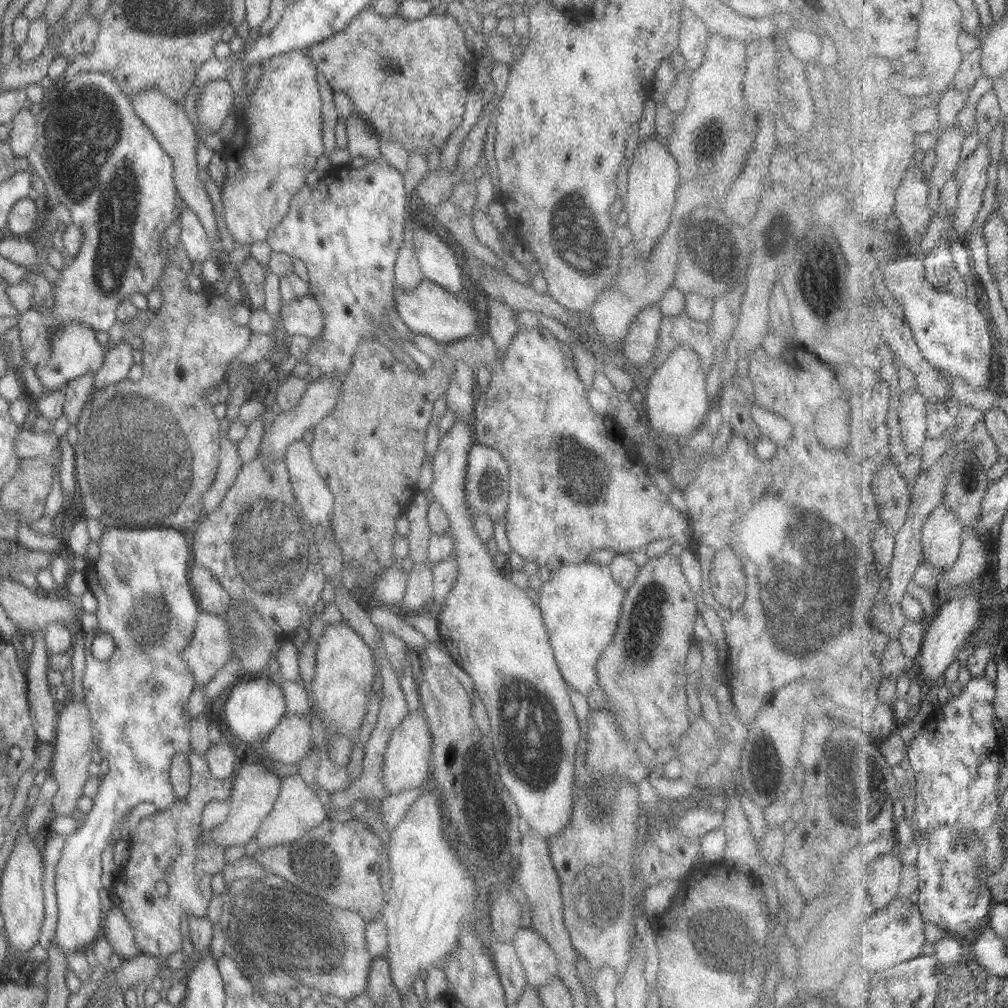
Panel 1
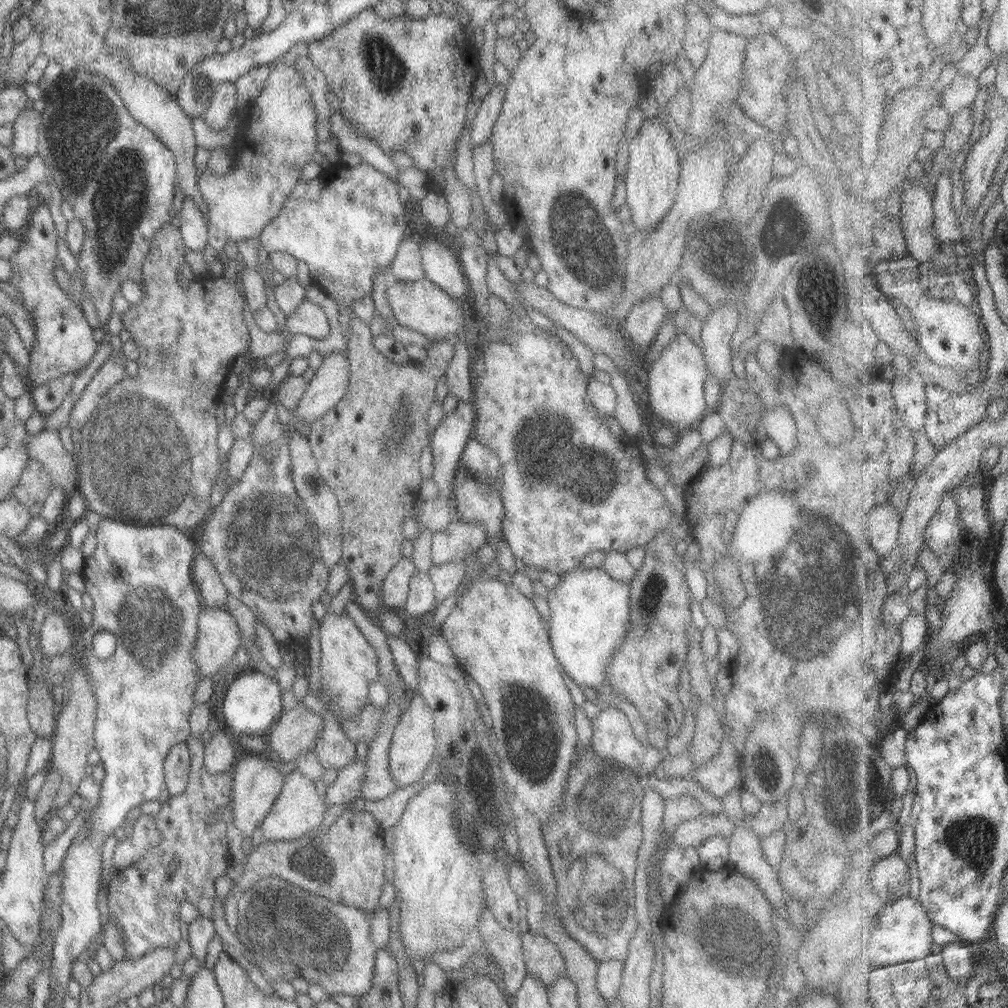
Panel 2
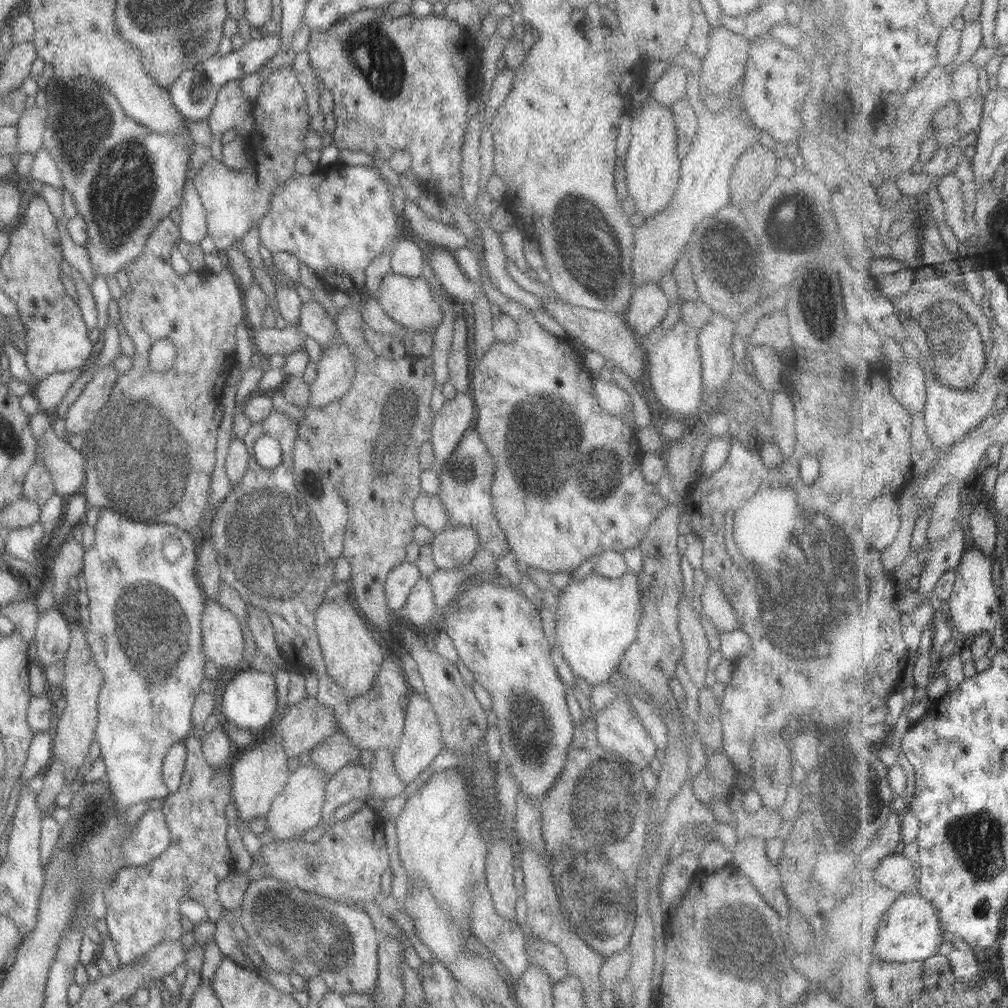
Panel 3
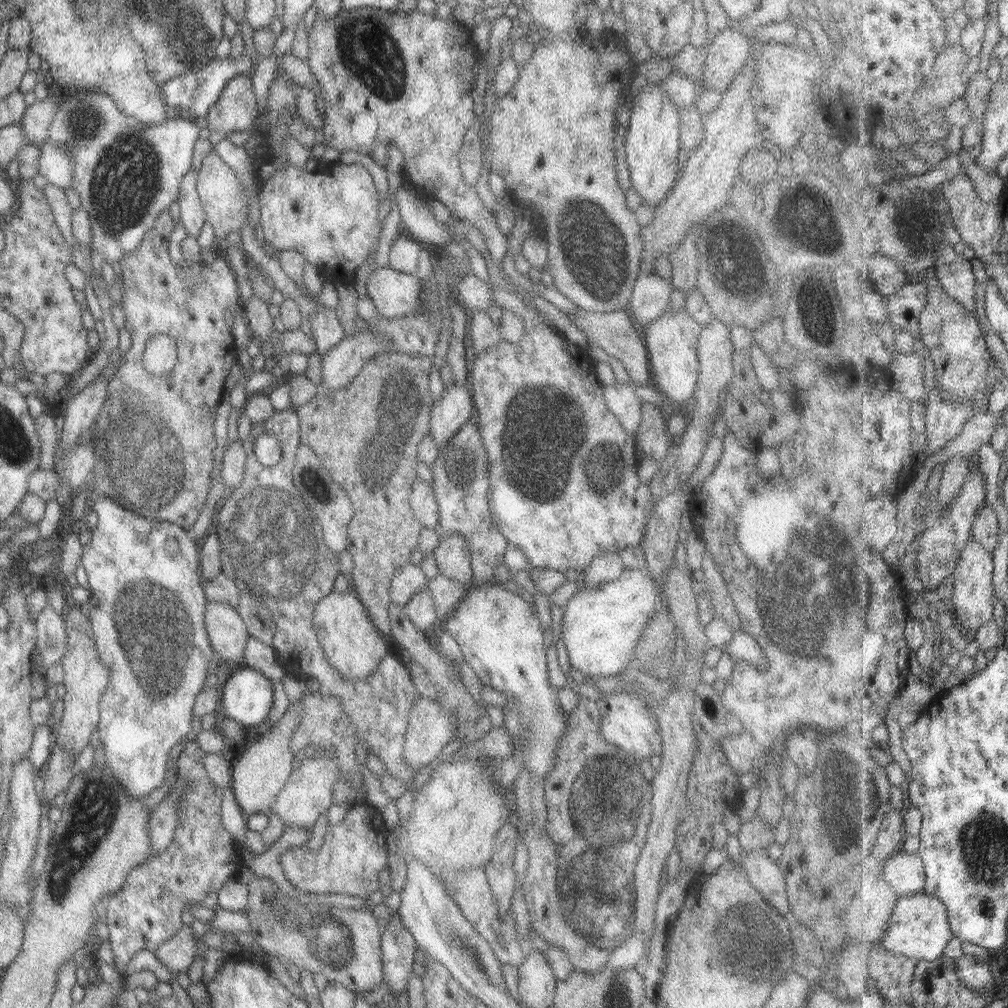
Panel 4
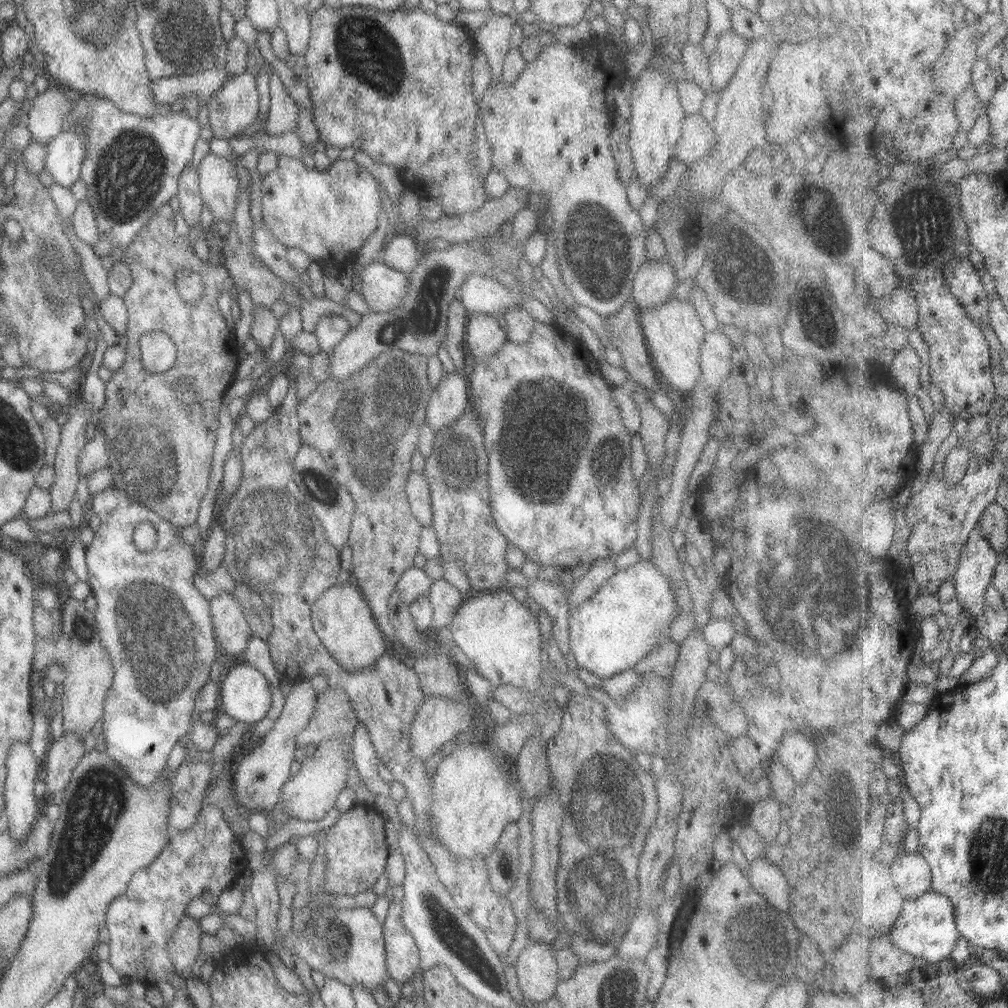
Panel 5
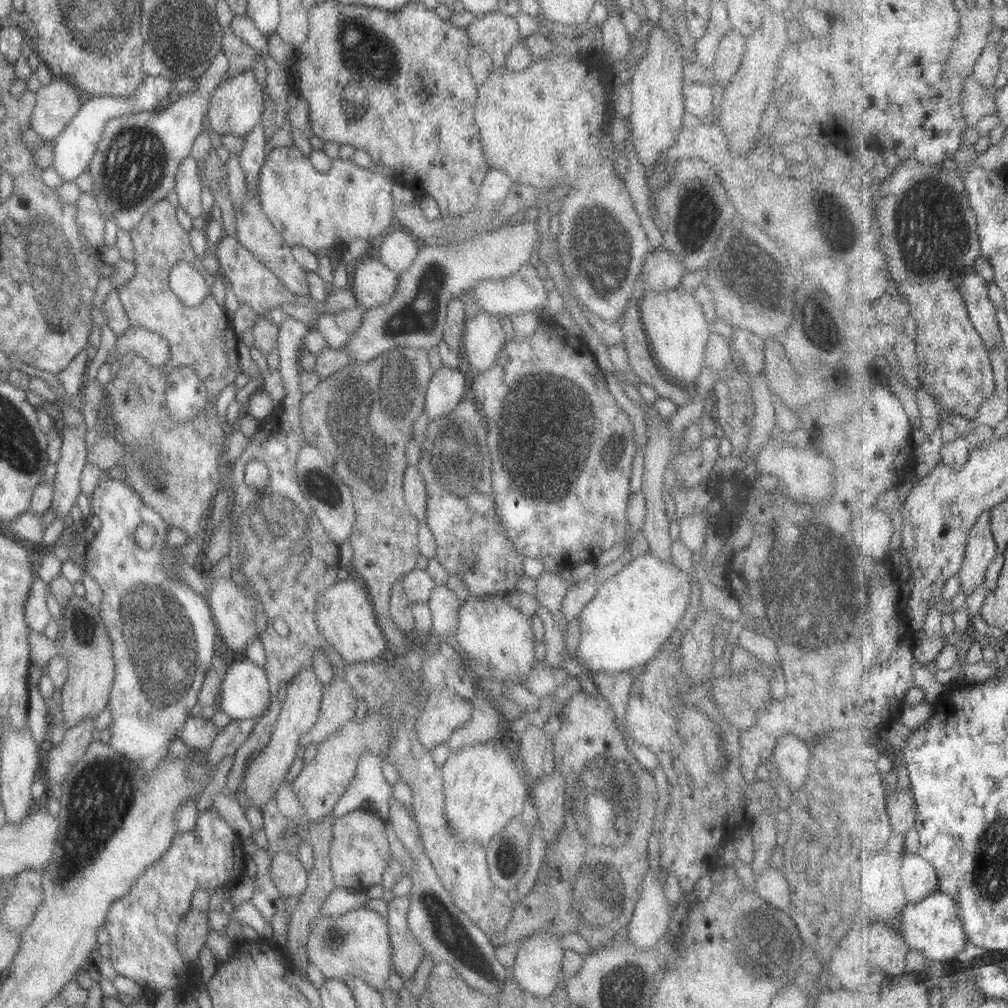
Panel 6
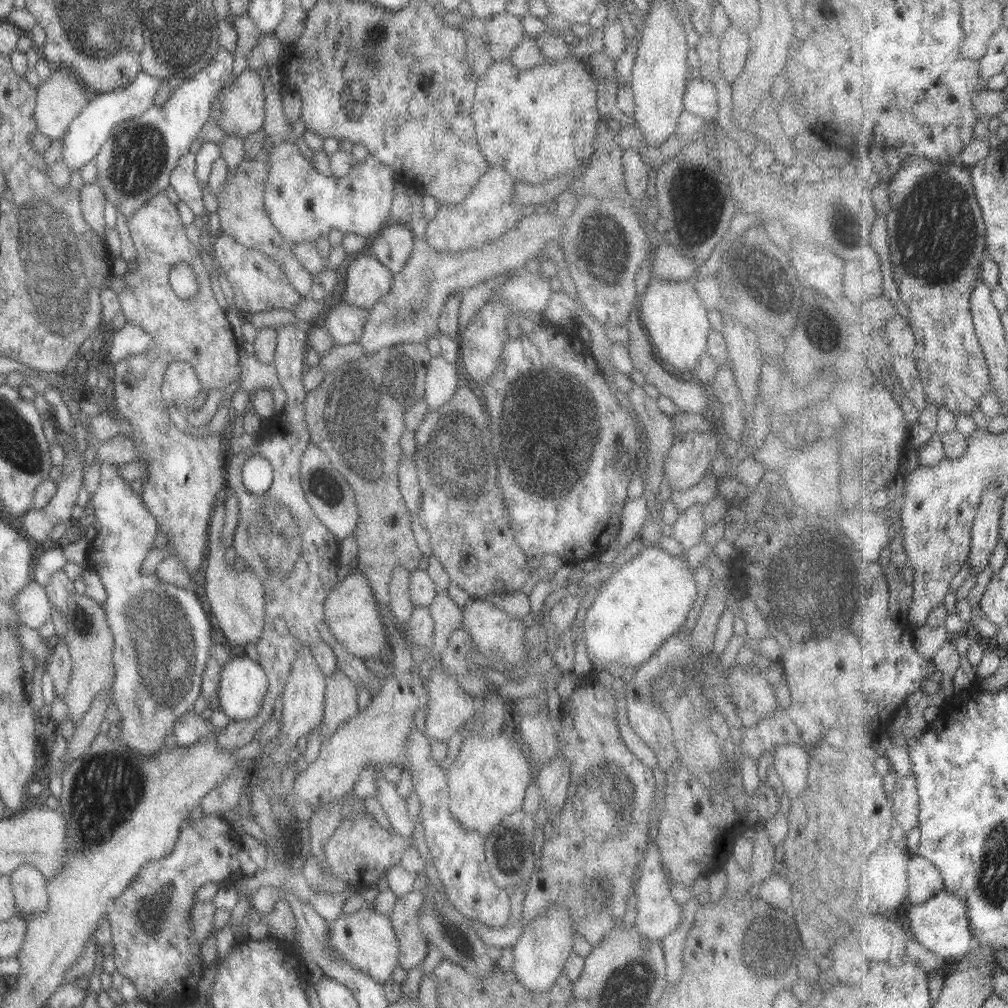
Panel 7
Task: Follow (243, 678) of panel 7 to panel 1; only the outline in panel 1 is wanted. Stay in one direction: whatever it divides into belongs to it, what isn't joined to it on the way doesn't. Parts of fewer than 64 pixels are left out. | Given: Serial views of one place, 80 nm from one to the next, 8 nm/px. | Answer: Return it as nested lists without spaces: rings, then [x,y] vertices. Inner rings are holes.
[[[262,674],[257,677],[249,677],[242,679],[230,688],[230,693],[225,701],[225,721],[227,728],[231,731],[231,735],[237,740],[247,744],[260,743],[267,739],[267,735],[271,733],[271,729],[275,729],[275,725],[279,723],[284,715],[283,695],[280,687],[266,679],[266,675]]]

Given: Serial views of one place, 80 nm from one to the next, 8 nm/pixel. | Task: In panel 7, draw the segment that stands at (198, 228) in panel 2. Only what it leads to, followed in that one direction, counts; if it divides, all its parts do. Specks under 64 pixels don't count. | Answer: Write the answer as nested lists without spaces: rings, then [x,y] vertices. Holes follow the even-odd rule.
[[[187,152],[177,160],[175,168],[170,172],[169,184],[177,195],[178,202],[183,202],[195,218],[204,212],[201,202],[199,183],[194,175],[194,155]]]

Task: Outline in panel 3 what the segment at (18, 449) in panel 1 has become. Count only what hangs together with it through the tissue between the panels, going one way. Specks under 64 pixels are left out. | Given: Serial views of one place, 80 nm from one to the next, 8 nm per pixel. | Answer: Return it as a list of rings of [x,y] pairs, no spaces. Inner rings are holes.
[[[51,426],[36,438],[35,456],[50,476],[55,494],[64,499],[80,492],[84,481],[84,458],[67,440],[60,439]]]

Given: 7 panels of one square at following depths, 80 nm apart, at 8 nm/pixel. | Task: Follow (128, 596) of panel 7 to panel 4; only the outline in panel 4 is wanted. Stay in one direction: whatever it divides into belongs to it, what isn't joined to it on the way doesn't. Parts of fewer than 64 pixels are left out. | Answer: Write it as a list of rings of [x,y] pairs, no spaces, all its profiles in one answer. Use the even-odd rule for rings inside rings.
[[[97,496],[90,502],[90,507],[97,514],[97,524],[91,531],[91,538],[87,545],[82,546],[80,563],[87,576],[87,590],[89,590],[88,602],[91,608],[88,610],[88,621],[91,627],[92,639],[95,645],[96,655],[108,672],[107,686],[99,697],[97,734],[103,749],[105,764],[111,769],[115,781],[125,791],[129,799],[144,800],[163,782],[163,774],[167,766],[167,758],[171,748],[188,739],[192,734],[192,704],[196,694],[202,689],[203,680],[208,675],[207,663],[213,656],[204,629],[203,617],[206,607],[206,596],[202,591],[202,584],[197,575],[197,546],[190,533],[185,532],[176,524],[169,524],[162,520],[146,519],[137,516],[130,510],[123,508],[118,502],[106,496]]]

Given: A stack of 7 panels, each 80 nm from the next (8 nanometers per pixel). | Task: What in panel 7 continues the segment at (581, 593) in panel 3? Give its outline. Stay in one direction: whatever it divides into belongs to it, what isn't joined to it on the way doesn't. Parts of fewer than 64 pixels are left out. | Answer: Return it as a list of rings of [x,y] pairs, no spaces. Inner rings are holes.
[[[643,546],[636,555],[624,555],[620,565],[617,565],[611,575],[600,583],[582,622],[583,646],[593,669],[603,668],[606,664],[639,666],[661,643],[664,643],[666,638],[678,631],[697,596],[693,572],[687,569],[690,555],[689,552],[684,553],[684,556],[679,558],[659,547]]]

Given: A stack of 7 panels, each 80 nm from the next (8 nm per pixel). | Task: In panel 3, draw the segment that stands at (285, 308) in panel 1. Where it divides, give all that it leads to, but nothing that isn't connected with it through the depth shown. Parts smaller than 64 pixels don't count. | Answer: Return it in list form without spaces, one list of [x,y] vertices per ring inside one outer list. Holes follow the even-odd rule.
[[[315,301],[302,304],[296,328],[304,338],[315,340],[322,348],[333,344],[330,342],[337,336],[334,320]]]

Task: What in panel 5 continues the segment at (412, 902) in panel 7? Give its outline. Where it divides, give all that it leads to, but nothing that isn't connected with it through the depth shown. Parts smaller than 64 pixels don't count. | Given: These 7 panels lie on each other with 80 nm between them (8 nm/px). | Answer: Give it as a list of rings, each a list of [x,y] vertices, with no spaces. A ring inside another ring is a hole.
[[[389,901],[382,924],[382,939],[387,976],[401,987],[420,971],[415,943],[400,919],[400,901]]]

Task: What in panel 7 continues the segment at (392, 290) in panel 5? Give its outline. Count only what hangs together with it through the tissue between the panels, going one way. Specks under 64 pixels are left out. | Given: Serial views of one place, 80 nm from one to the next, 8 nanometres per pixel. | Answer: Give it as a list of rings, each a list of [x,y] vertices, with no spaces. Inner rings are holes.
[[[357,255],[347,266],[341,302],[368,311],[389,292],[391,276],[374,257]]]

